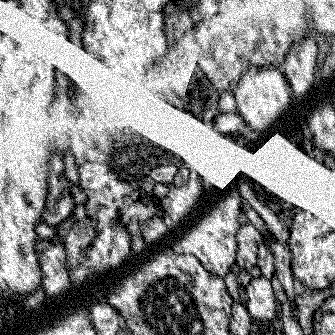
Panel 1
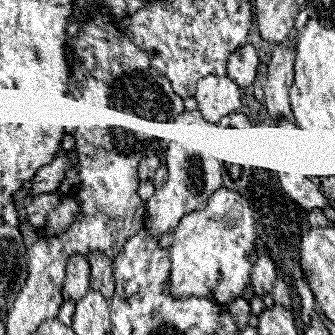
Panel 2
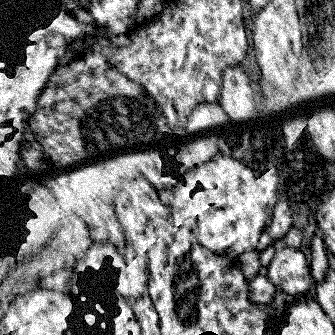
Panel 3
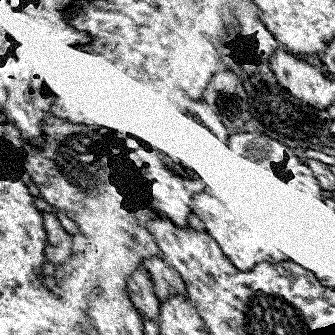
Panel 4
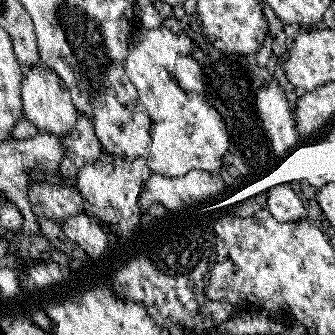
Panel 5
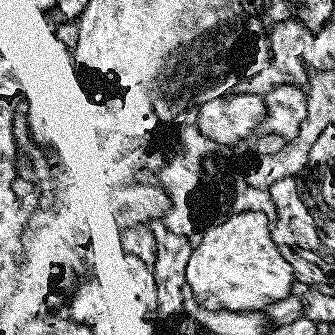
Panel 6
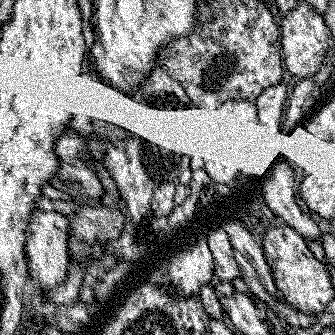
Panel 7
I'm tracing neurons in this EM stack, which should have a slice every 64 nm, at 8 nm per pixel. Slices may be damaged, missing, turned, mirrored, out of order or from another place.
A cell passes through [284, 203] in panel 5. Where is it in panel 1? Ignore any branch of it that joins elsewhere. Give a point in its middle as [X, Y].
[301, 66]

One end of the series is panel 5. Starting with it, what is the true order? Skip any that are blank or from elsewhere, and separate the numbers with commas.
5, 3, 2, 4, 1, 7, 6

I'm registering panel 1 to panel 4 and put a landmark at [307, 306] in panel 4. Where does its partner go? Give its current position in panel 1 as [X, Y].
[209, 322]

